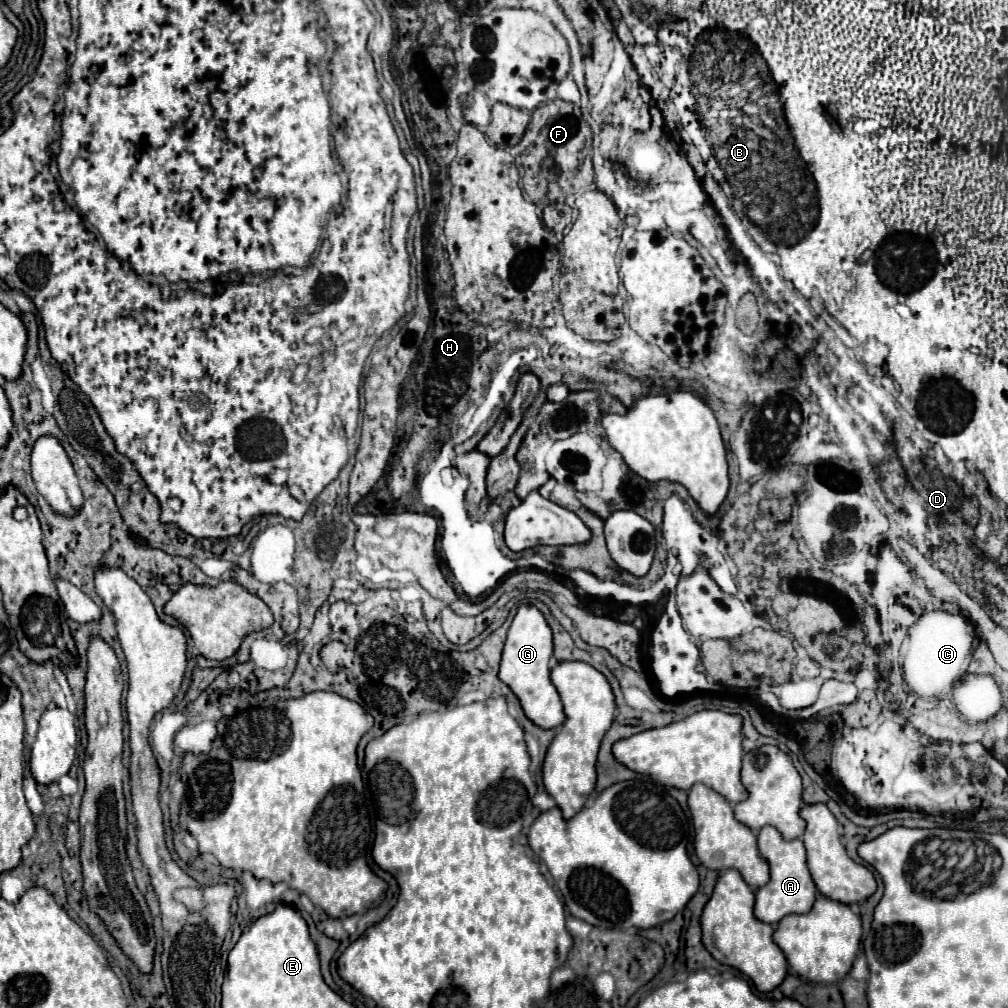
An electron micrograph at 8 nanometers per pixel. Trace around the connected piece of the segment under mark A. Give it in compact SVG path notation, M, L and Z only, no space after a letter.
M764 826L758 832L758 852L770 866L770 880L756 890L754 916L766 924L776 924L788 914L802 914L812 908L816 886L806 866L806 850L800 840L784 840L772 826Z

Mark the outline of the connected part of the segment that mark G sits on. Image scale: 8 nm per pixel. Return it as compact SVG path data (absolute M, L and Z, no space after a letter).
M524 604L518 608L512 626L508 628L508 638L502 650L498 678L516 694L522 704L524 714L540 728L556 728L564 722L562 702L556 688L550 682L550 658L552 658L552 632L544 616L536 606Z

